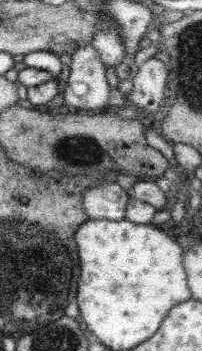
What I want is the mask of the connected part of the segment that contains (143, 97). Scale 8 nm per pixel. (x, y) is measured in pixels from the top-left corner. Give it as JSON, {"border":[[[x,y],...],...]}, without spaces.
{"border":[[[149,58],[138,67],[135,77],[132,77],[132,88],[125,101],[131,102],[145,112],[153,113],[159,109],[159,104],[166,92],[167,66],[156,58]]]}

